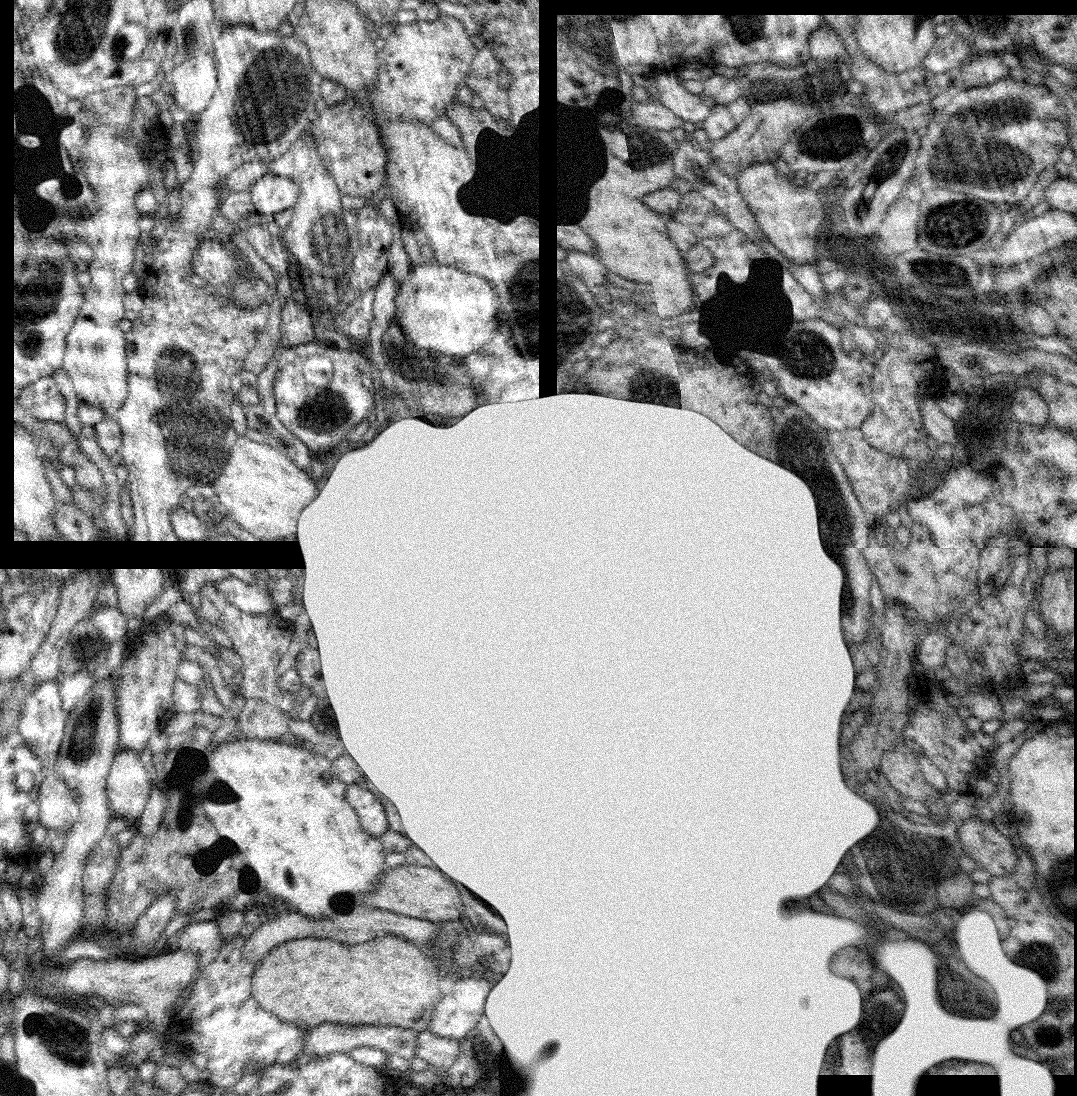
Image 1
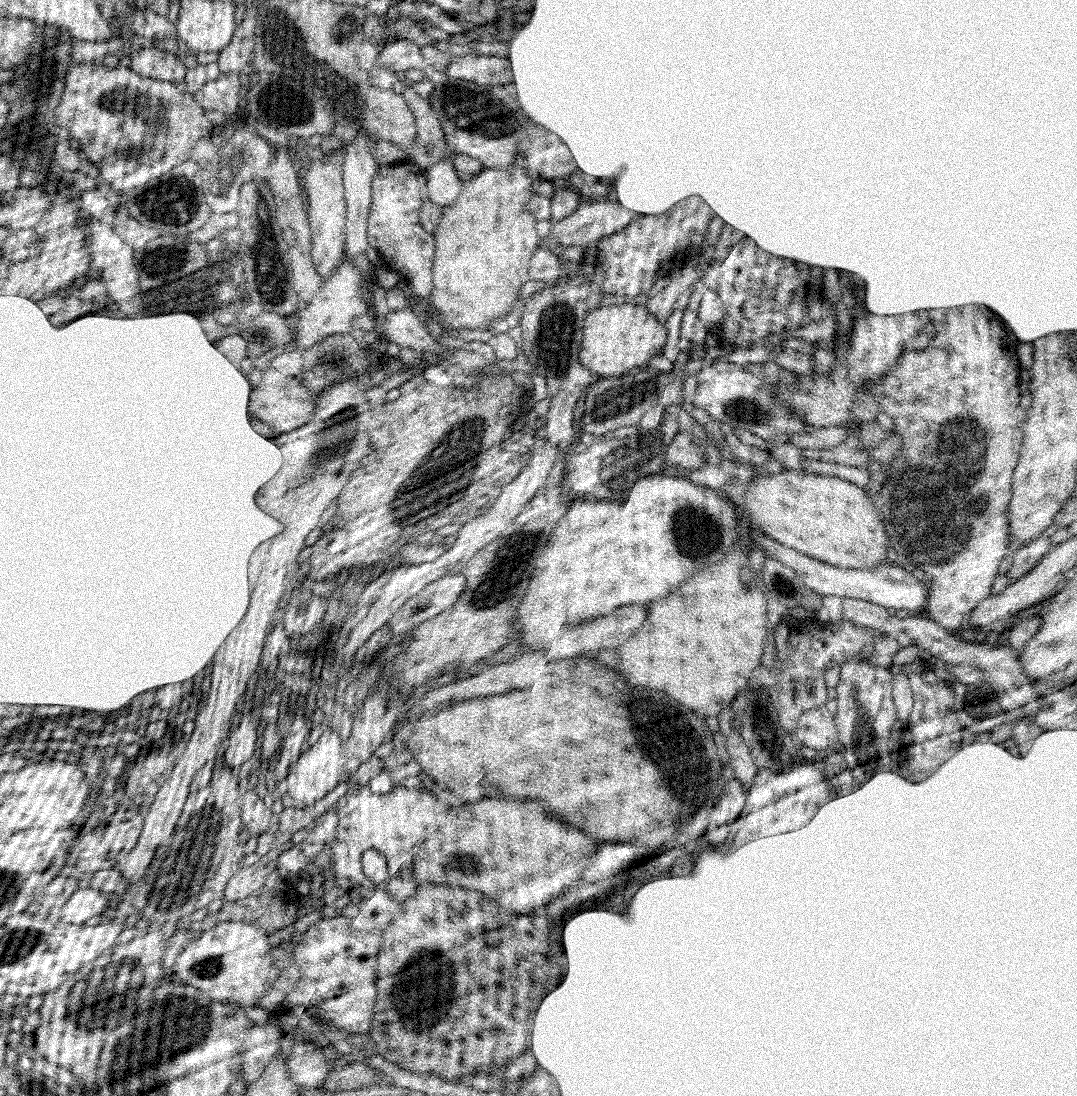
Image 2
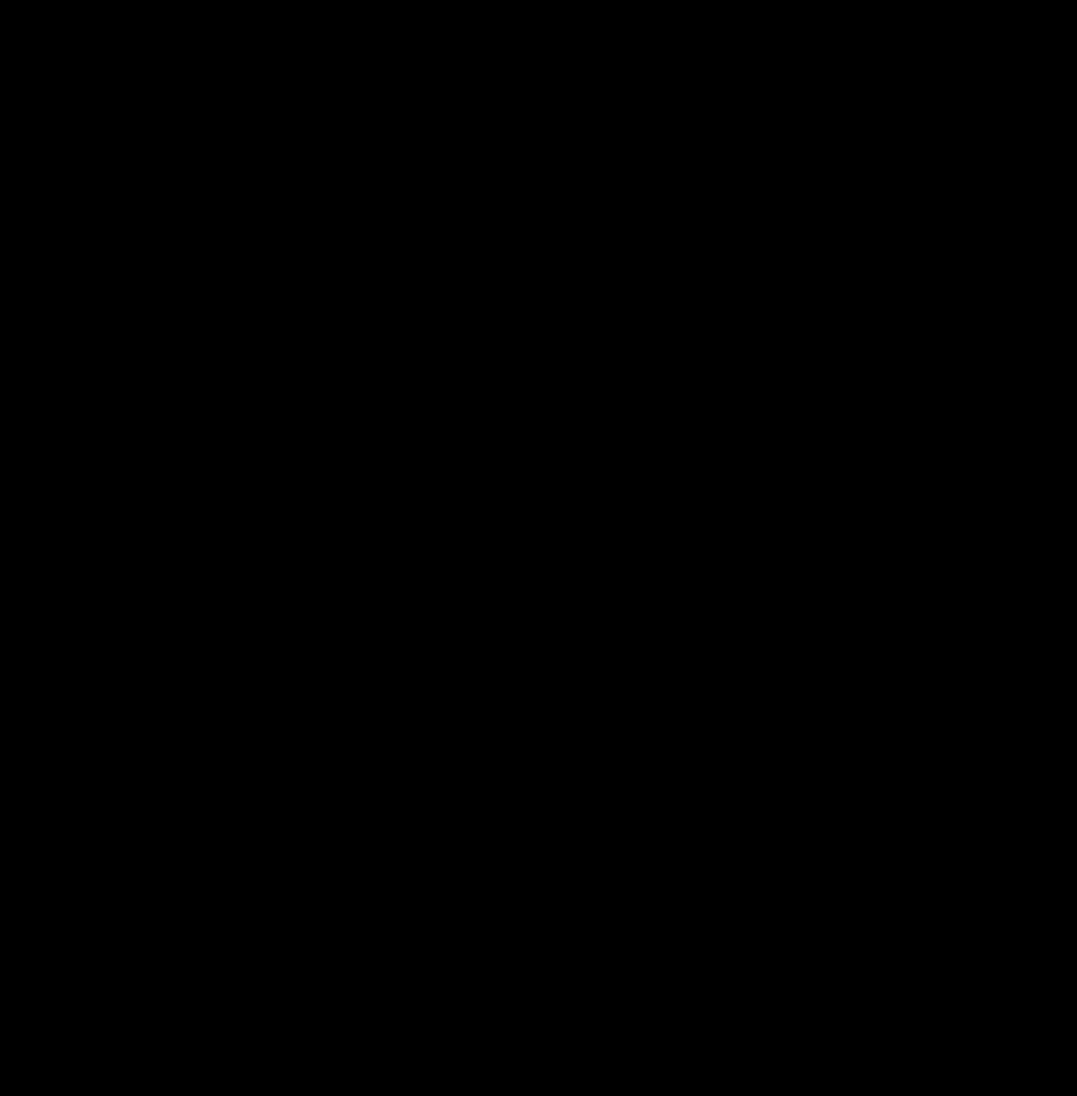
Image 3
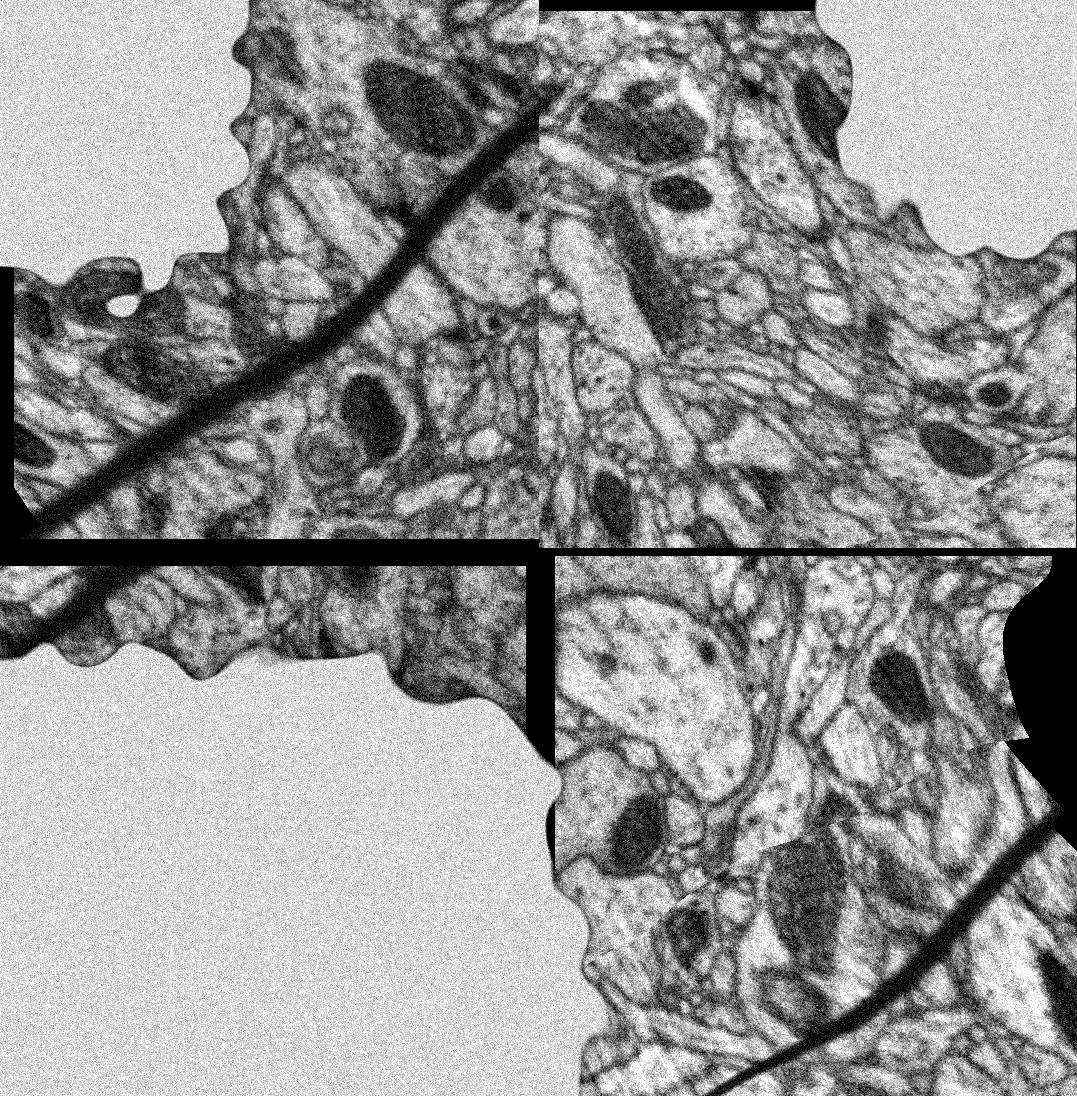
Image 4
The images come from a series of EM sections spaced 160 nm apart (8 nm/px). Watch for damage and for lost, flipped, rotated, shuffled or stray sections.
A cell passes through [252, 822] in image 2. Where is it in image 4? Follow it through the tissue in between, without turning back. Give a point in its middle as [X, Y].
[735, 306]

